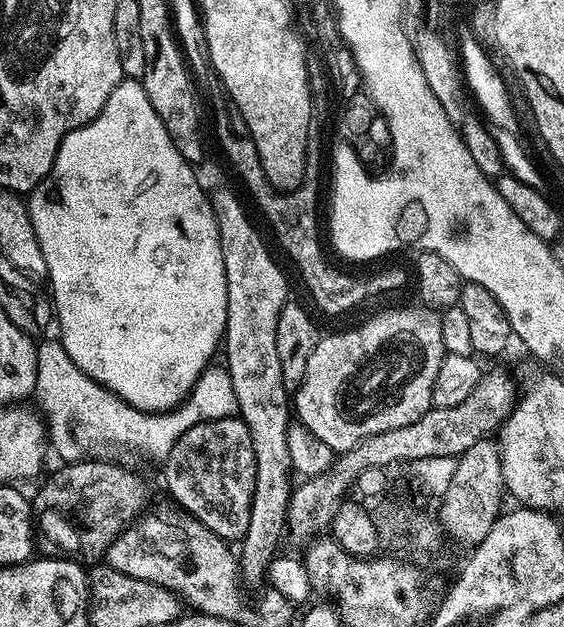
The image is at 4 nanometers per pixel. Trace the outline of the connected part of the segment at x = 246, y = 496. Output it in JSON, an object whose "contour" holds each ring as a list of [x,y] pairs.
{"contour":[[[241,417],[228,419],[213,419],[200,425],[192,425],[180,441],[172,445],[168,457],[164,461],[166,467],[162,475],[166,478],[166,487],[170,495],[183,507],[189,518],[198,522],[227,541],[241,541],[246,535],[250,524],[250,506],[254,500],[256,485],[256,457],[252,449],[250,430]]]}

